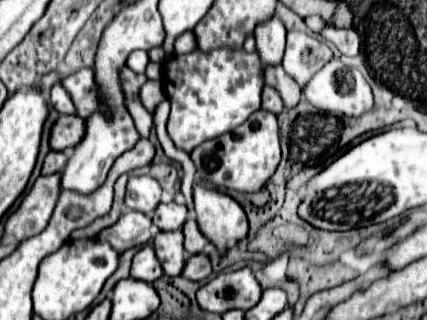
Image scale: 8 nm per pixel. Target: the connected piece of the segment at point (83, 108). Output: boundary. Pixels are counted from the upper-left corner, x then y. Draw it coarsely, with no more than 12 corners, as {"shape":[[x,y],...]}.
{"shape":[[80,68],[60,84],[76,106],[76,116],[106,112],[92,68]]}

